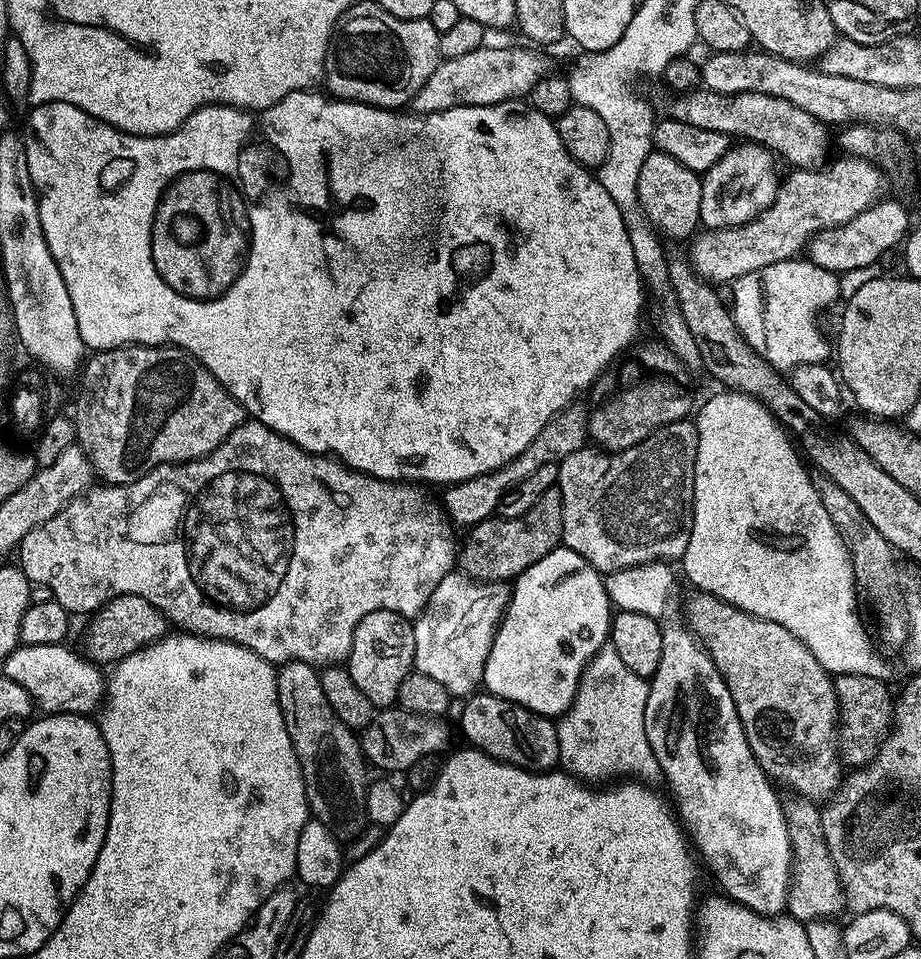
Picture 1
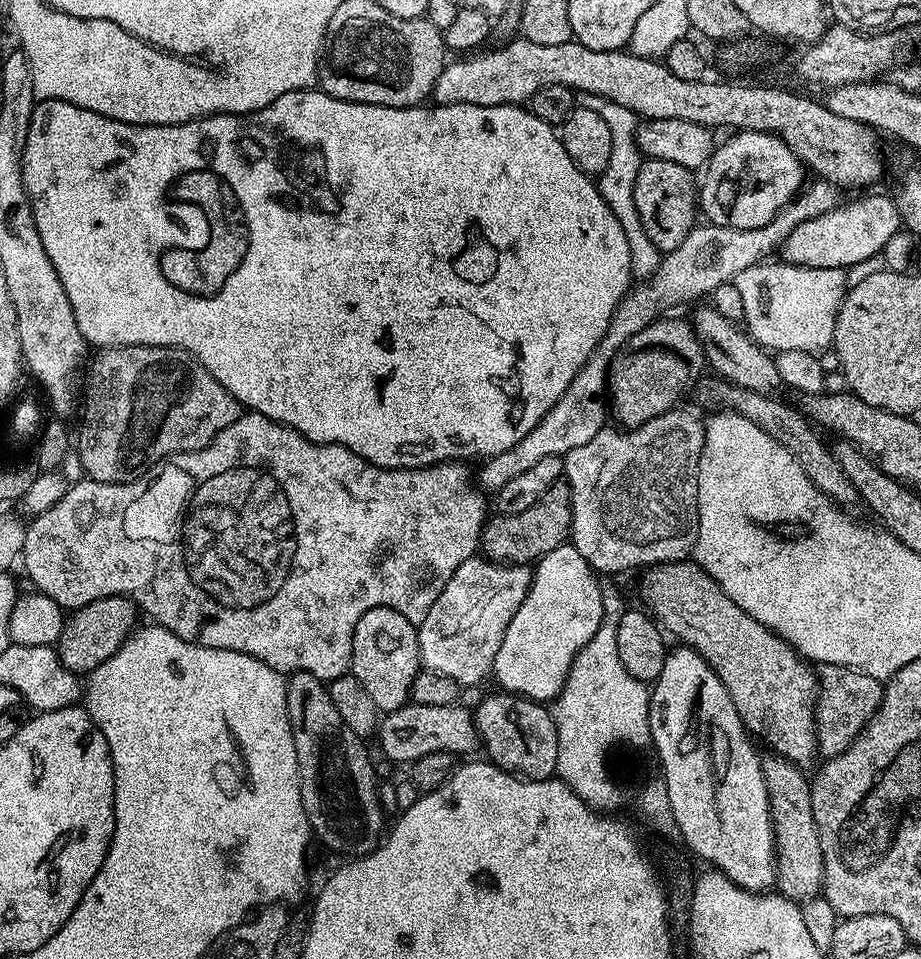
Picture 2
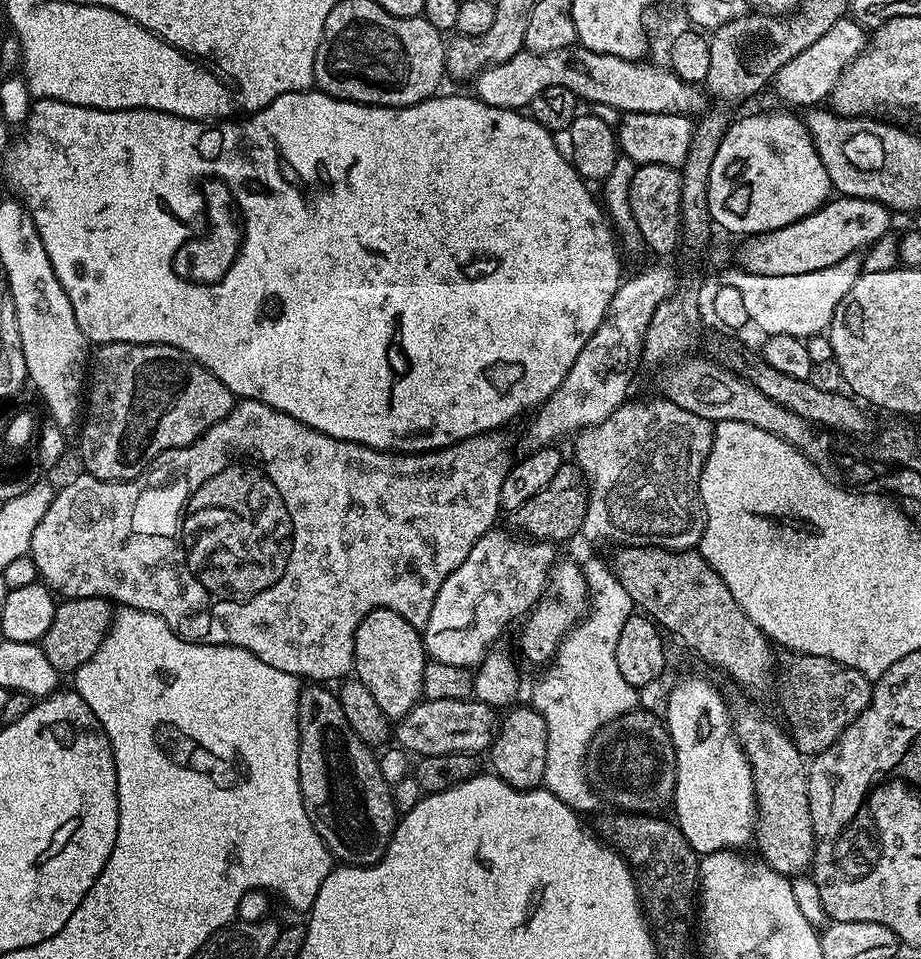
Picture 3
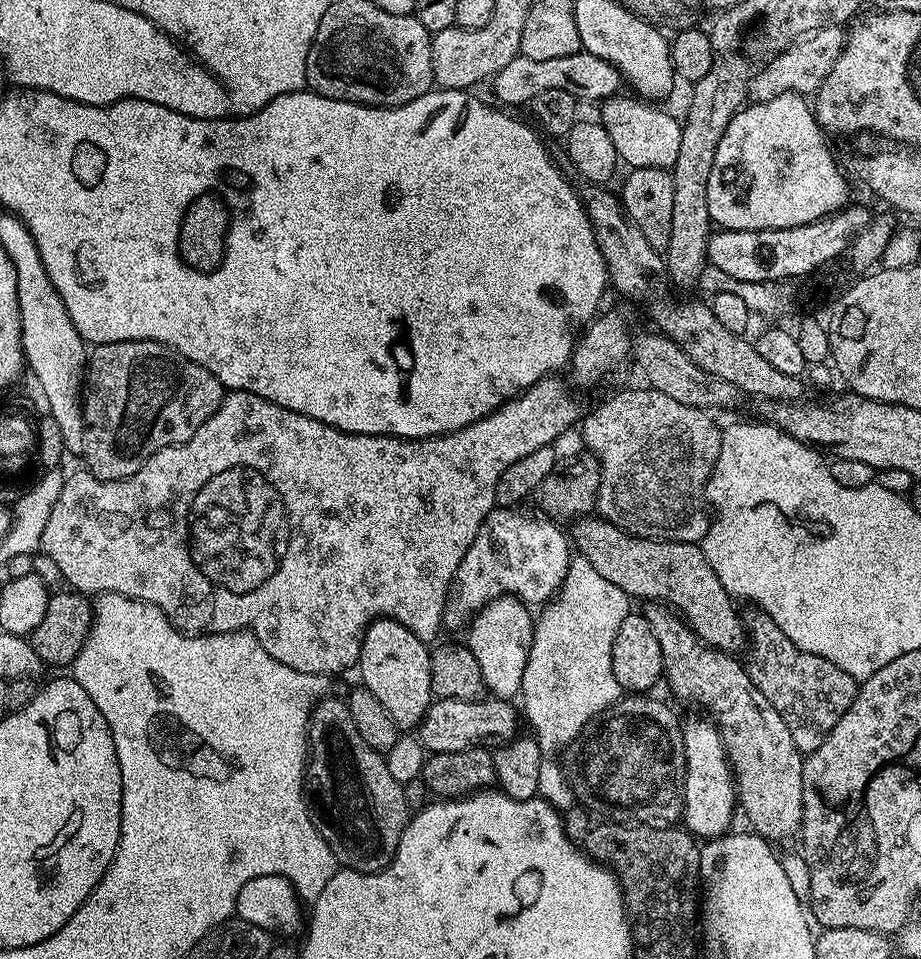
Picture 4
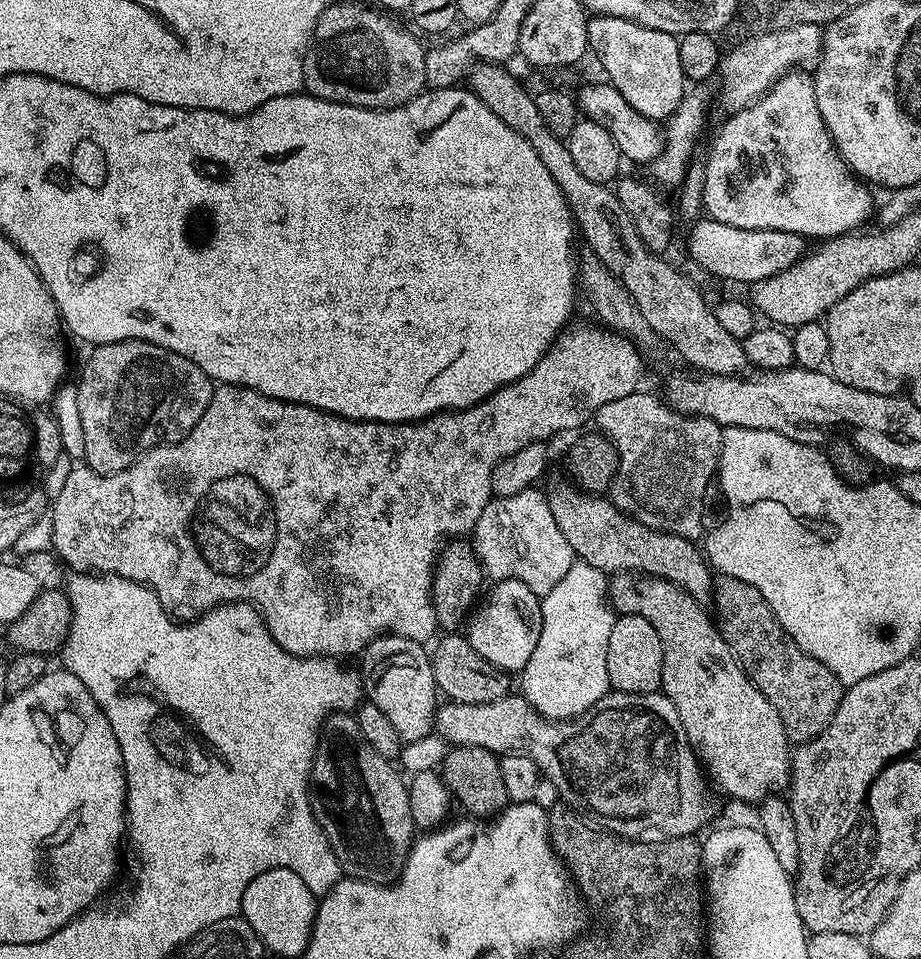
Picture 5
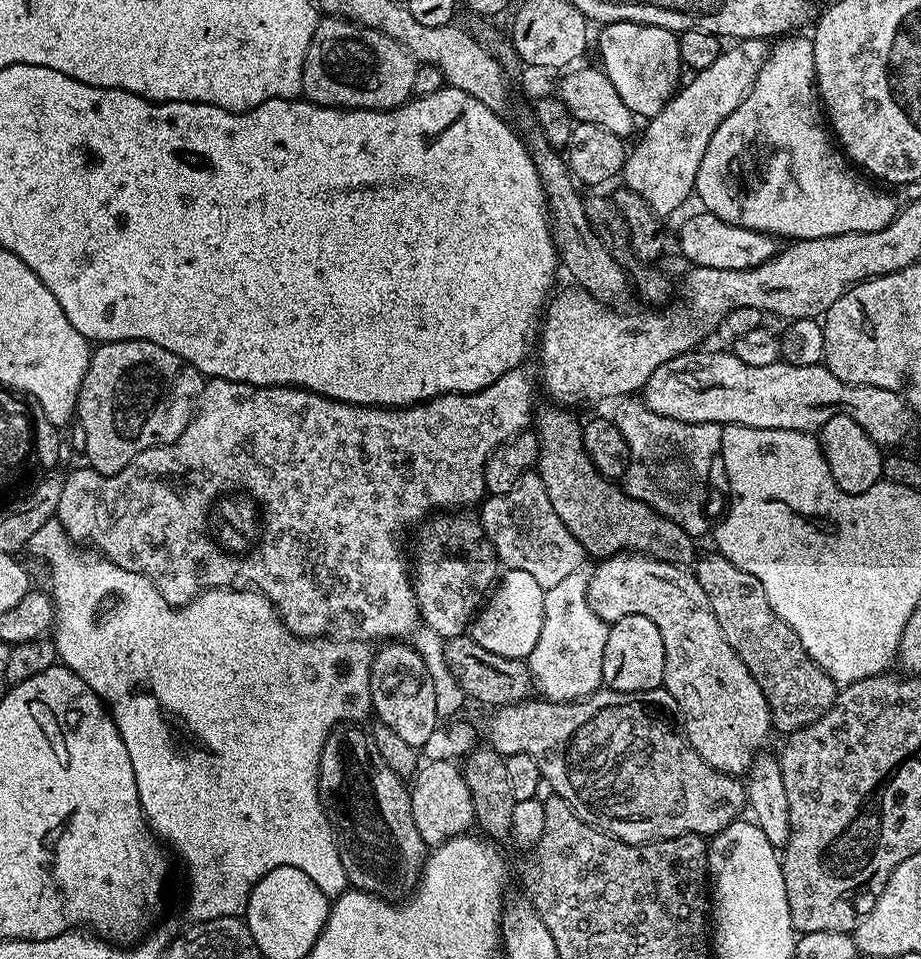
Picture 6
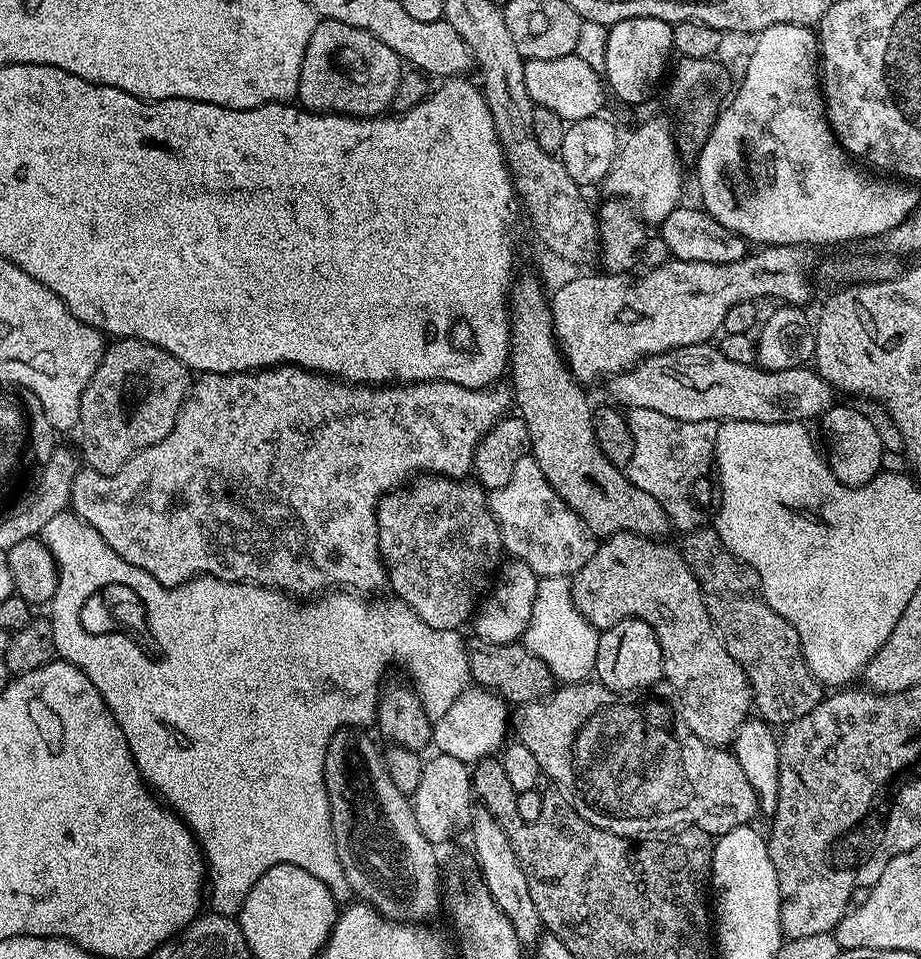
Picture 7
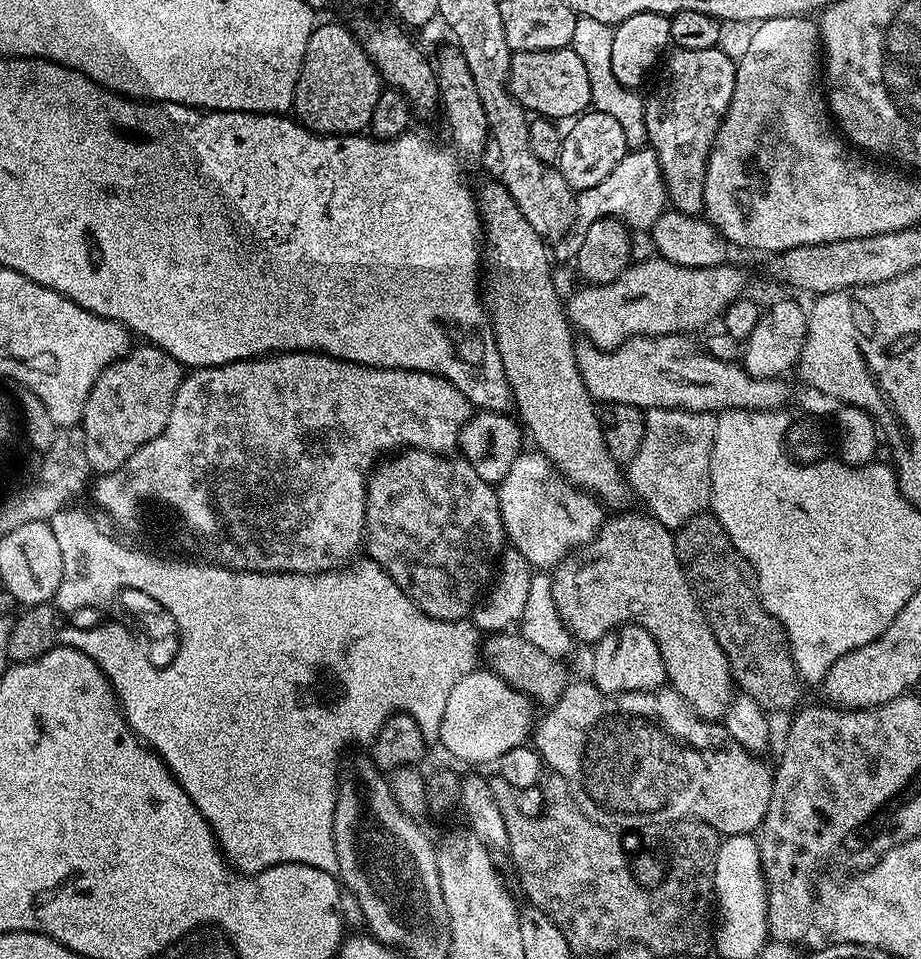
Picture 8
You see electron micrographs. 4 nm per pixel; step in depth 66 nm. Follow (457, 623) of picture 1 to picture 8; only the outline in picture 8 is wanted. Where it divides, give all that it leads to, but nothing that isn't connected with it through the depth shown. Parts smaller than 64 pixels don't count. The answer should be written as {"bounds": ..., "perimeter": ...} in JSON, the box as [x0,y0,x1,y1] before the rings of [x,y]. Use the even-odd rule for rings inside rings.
{"bounds":[498,450,606,570],"perimeter":[[[528,450],[521,451],[518,458],[514,458],[514,466],[510,466],[510,474],[506,474],[506,478],[501,484],[498,485],[498,491],[500,493],[500,517],[504,523],[504,535],[507,543],[511,547],[518,549],[528,559],[531,567],[536,570],[552,570],[555,569],[556,565],[563,564],[569,559],[568,556],[575,548],[583,549],[585,546],[592,543],[596,539],[596,533],[604,527],[606,523],[606,509],[595,496],[590,495],[589,492],[583,492],[581,488],[575,488],[573,484],[569,484],[563,476],[560,475],[560,471],[551,464],[551,462],[544,457],[544,453],[539,450]]]}

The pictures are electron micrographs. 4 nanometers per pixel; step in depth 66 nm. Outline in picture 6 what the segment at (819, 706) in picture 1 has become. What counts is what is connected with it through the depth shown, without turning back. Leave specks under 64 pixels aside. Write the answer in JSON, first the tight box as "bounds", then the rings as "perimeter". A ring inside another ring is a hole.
{"bounds":[534,406,698,566],"perimeter":[[[548,406],[544,413],[534,420],[534,431],[540,437],[540,456],[536,459],[535,471],[542,478],[542,486],[546,486],[546,494],[550,498],[550,506],[554,506],[554,514],[562,518],[566,530],[578,538],[589,557],[603,558],[614,556],[617,552],[629,551],[647,554],[655,560],[665,560],[671,564],[688,566],[697,559],[698,551],[694,545],[694,537],[686,534],[678,522],[668,520],[654,511],[646,502],[638,502],[630,498],[623,487],[615,480],[607,480],[594,465],[584,449],[584,429],[581,421],[571,416],[564,406]]]}

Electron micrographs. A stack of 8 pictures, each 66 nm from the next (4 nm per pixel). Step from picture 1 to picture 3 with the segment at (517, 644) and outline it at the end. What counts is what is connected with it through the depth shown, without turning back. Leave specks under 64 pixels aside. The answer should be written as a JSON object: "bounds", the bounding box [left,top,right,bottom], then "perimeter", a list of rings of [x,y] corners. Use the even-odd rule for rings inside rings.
{"bounds":[520,558,588,665],"perimeter":[[[564,558],[557,559],[548,573],[548,587],[544,589],[544,595],[536,601],[523,621],[524,629],[520,632],[521,654],[532,664],[547,665],[564,635],[584,619],[587,611],[588,587],[580,564]]]}

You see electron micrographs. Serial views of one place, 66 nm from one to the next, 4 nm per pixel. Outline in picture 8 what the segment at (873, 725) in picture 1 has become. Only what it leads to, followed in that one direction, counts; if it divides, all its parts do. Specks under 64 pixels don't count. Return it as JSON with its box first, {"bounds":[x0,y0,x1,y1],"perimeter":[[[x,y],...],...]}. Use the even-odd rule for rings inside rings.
{"bounds":[675,511,801,714],"perimeter":[[[711,511],[689,518],[675,538],[678,562],[712,627],[714,638],[718,638],[718,646],[726,654],[735,687],[754,698],[768,714],[795,709],[801,703],[800,674],[783,626],[762,606],[752,564],[734,546],[730,534],[726,534],[722,522]]]}

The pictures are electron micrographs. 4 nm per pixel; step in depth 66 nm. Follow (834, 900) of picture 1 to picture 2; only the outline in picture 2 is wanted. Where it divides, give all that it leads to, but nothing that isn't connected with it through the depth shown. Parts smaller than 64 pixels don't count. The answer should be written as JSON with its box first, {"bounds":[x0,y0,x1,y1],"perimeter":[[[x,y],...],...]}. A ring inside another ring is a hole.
{"bounds":[762,754,824,902],"perimeter":[[[775,754],[762,760],[764,781],[770,802],[772,829],[776,839],[776,884],[779,895],[789,900],[803,902],[811,896],[821,895],[824,887],[824,859],[822,842],[818,838],[818,826],[814,822],[812,785],[797,765]]]}

